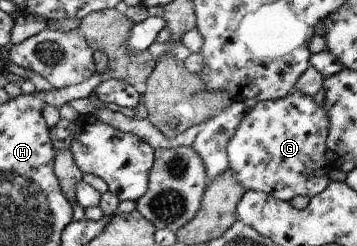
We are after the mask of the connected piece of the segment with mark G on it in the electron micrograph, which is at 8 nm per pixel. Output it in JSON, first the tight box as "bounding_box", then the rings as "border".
{"bounding_box":[228,90,333,202],"border":[[[293,90],[284,98],[257,102],[245,114],[228,143],[228,169],[233,170],[237,181],[246,190],[271,194],[275,199],[286,202],[298,195],[315,197],[330,184],[328,174],[333,165],[326,161],[325,156],[329,124],[325,108],[318,106],[310,95],[300,91]]]}

